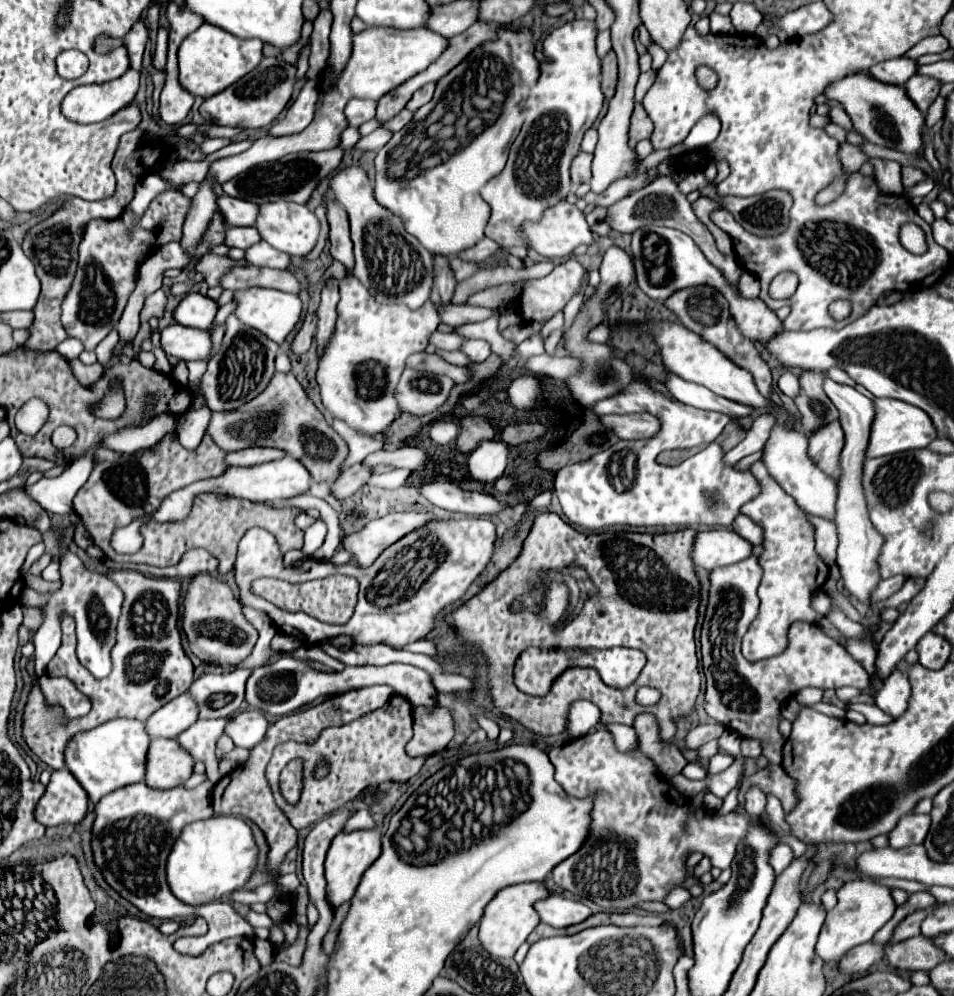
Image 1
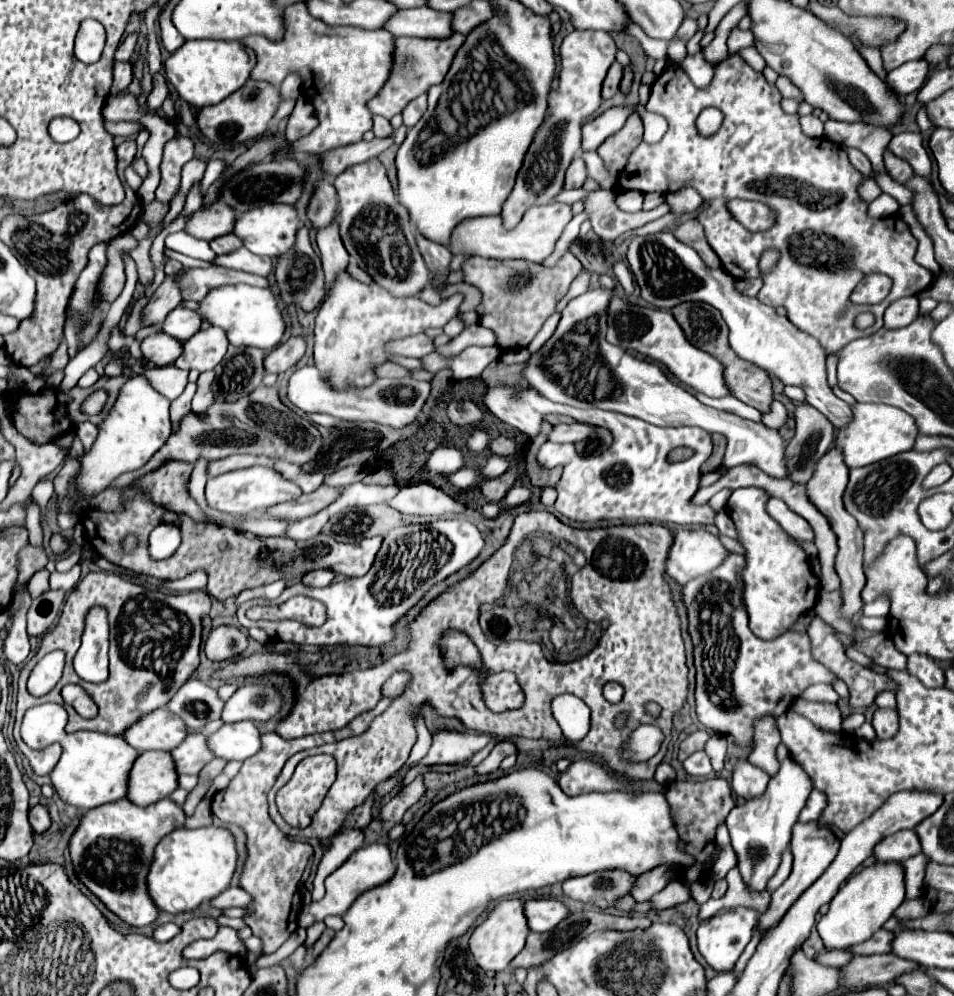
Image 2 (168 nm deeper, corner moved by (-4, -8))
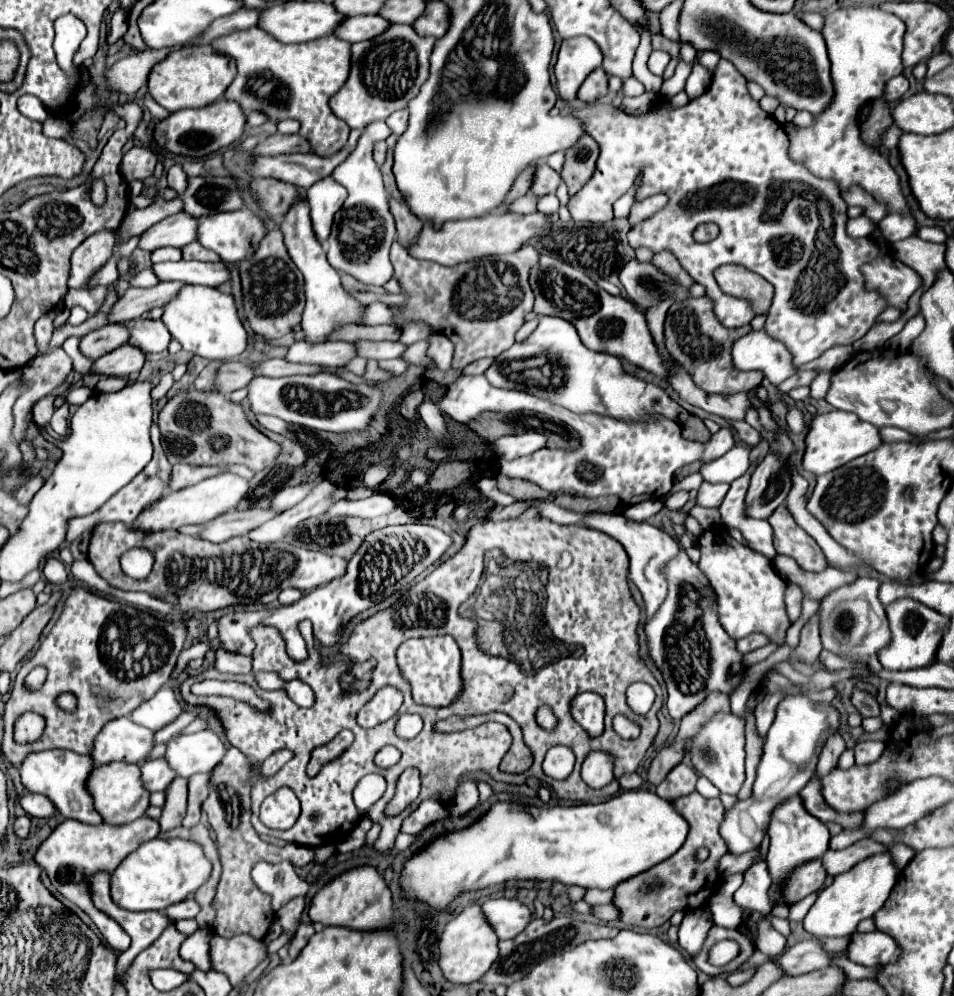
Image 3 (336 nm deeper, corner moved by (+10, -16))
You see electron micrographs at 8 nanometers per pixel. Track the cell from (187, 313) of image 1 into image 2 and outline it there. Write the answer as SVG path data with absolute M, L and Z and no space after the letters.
M178 306L166 316L166 320L162 324L162 332L184 342L200 330L200 324L202 324L202 320L196 316L194 310Z

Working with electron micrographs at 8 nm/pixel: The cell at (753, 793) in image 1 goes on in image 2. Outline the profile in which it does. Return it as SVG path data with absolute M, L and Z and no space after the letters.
M738 758L732 768L732 788L738 796L744 796L746 800L760 796L766 790L768 780L770 776L762 768L750 764L748 758Z

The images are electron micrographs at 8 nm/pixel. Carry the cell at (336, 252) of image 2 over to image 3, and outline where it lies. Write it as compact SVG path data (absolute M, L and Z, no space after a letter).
M324 178L316 182L312 188L306 192L308 206L310 206L310 220L312 220L312 230L318 242L324 242L330 234L332 218L340 210L340 206L346 200L344 186L336 184L332 178Z

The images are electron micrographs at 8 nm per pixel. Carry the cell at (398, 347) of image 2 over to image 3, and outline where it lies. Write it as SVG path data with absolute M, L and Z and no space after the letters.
M342 340L328 342L328 344L294 342L286 354L286 360L290 360L290 362L322 364L322 366L330 366L330 368L346 366L352 358L356 358L356 344L342 342Z

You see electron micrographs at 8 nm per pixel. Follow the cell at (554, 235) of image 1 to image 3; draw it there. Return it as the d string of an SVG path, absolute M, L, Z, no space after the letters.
M492 212L492 214L482 216L482 218L450 220L438 232L434 228L428 228L428 224L424 224L420 240L416 242L416 250L412 248L410 254L420 258L420 260L438 262L442 266L456 266L456 264L462 264L468 260L478 260L484 256L518 252L534 236L540 236L550 224L552 224L550 216L542 214L542 212L534 212L534 214L516 214L516 212L498 214L498 212Z

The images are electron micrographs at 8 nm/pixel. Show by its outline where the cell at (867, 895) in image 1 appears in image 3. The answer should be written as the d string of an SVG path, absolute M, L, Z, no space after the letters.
M880 854L880 856L870 856L868 860L860 862L856 868L838 874L830 886L826 886L814 906L810 908L808 916L804 918L804 930L810 932L814 938L836 938L836 936L848 936L856 932L856 926L874 916L884 902L888 900L900 872L896 864L892 862L890 854Z

